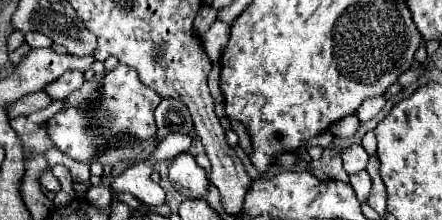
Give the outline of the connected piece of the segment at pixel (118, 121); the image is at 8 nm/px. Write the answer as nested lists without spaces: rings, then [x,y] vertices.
[[[118,64],[114,72],[106,72],[106,76],[102,78],[100,94],[102,98],[100,98],[98,110],[86,112],[84,108],[70,106],[68,110],[60,110],[48,122],[48,134],[58,146],[58,150],[78,162],[90,164],[98,148],[104,142],[108,142],[114,134],[132,134],[136,138],[150,138],[156,134],[154,110],[162,98],[140,82],[136,70],[132,70],[130,66]]]

